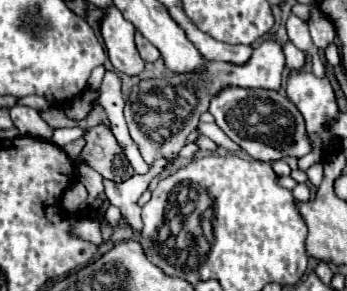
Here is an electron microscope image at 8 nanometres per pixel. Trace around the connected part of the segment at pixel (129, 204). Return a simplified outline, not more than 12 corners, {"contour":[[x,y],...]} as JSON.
{"contour":[[156,174],[130,180],[104,178],[104,194],[138,232],[142,228],[138,198]]}

